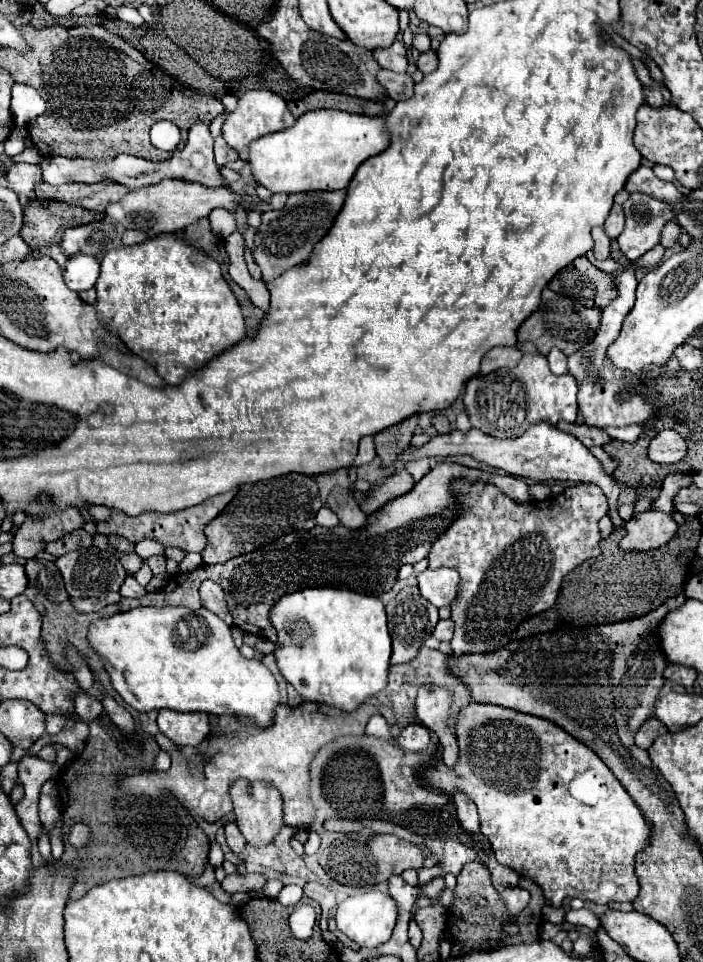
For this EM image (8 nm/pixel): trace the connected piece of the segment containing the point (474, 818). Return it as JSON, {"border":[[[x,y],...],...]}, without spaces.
{"border":[[[455,793],[453,801],[457,805],[457,819],[459,819],[463,831],[479,833],[479,815],[477,815],[475,803],[467,795],[461,795],[461,793]]]}

